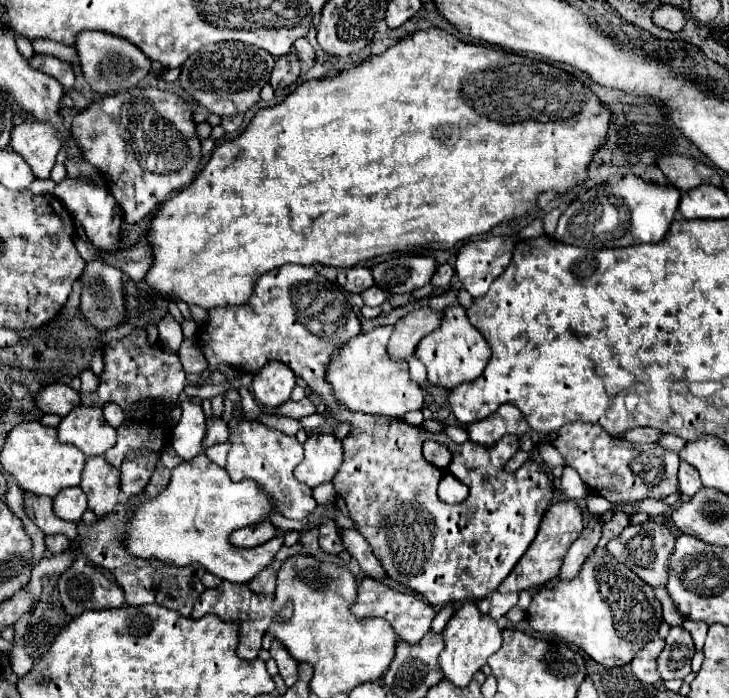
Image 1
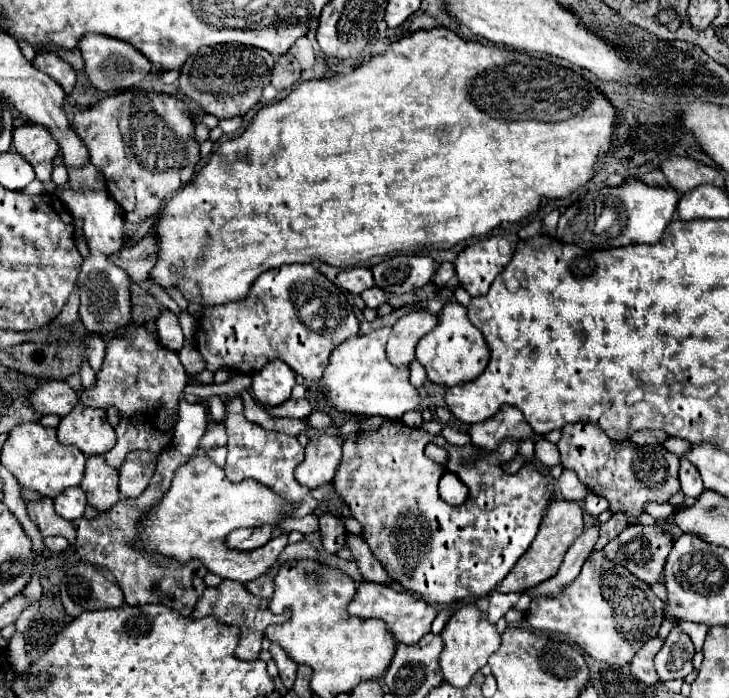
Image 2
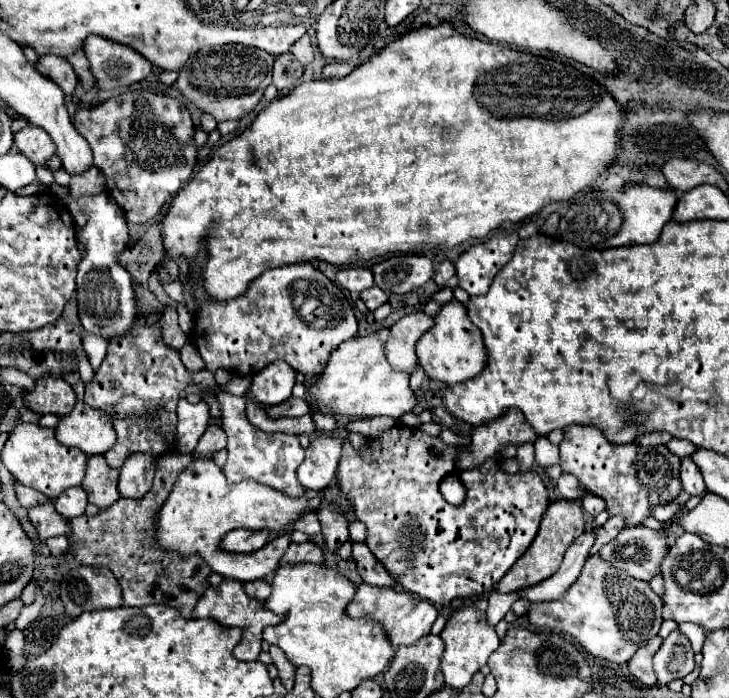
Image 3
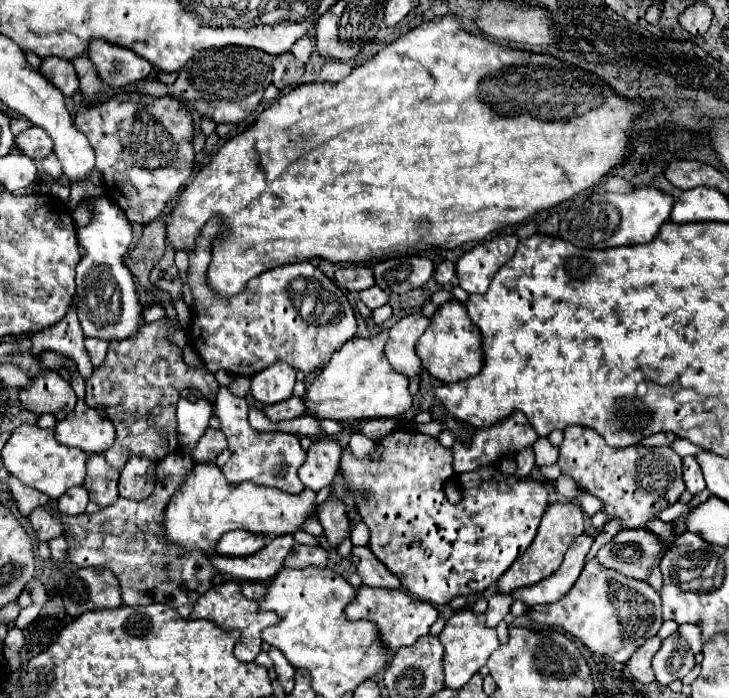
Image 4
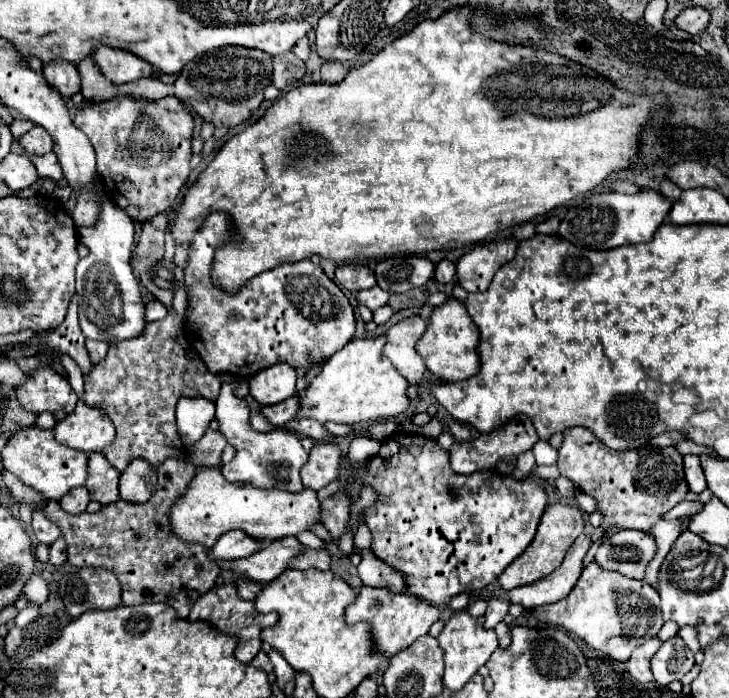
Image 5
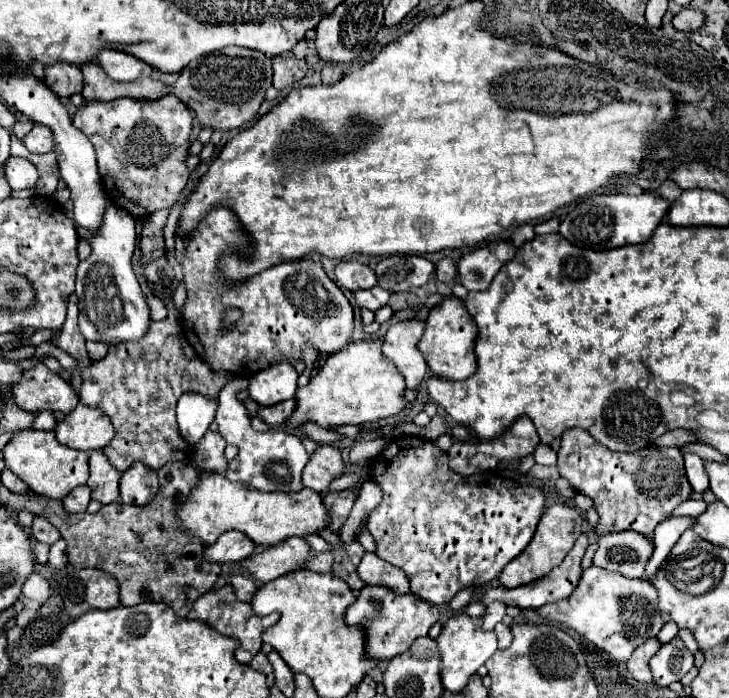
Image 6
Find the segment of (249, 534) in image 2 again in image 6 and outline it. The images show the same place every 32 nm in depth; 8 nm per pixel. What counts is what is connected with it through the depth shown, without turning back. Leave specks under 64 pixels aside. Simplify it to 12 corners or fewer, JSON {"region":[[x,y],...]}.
{"region":[[224,532],[204,548],[204,560],[230,564],[254,552],[242,532]]}

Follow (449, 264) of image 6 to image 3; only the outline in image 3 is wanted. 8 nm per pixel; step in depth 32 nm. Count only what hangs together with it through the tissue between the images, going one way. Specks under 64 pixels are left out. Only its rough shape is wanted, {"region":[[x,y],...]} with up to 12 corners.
{"region":[[446,260],[436,268],[434,282],[446,286],[454,274],[454,264]]}

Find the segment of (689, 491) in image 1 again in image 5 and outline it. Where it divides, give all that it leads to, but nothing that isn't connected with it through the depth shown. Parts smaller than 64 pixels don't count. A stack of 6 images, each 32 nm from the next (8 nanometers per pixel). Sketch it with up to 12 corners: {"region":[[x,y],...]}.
{"region":[[684,456],[688,488],[700,494],[708,488],[698,456]]}

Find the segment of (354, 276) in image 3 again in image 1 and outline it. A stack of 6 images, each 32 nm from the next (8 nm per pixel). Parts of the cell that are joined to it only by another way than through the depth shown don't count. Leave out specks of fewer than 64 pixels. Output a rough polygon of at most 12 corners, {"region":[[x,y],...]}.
{"region":[[356,266],[340,270],[338,284],[352,294],[374,286],[372,272]]}

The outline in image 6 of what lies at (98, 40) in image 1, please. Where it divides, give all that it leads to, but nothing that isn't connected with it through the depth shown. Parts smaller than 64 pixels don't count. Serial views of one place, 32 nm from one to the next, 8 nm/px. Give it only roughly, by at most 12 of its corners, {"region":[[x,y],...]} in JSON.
{"region":[[116,50],[98,54],[98,64],[118,82],[150,76],[152,66]]}

